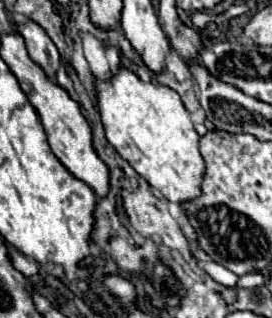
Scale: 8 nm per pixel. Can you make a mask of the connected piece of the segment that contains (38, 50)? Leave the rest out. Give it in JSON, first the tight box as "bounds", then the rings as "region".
{"bounds":[16,21,60,81],"region":[[[28,21],[24,27],[16,27],[16,31],[24,37],[30,59],[42,67],[48,79],[54,81],[56,71],[60,67],[60,53],[56,45],[52,45],[52,39],[34,21]]]}

